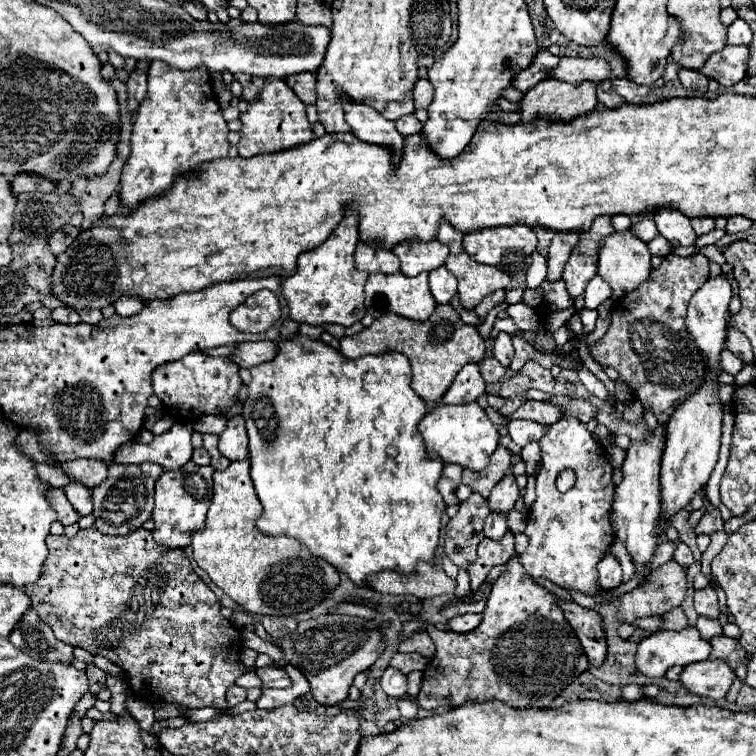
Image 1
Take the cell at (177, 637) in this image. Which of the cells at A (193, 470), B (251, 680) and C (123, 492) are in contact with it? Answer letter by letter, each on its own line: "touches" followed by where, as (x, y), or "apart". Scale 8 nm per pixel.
A: touches (162, 544)
B: touches (238, 676)
C: touches (115, 534)

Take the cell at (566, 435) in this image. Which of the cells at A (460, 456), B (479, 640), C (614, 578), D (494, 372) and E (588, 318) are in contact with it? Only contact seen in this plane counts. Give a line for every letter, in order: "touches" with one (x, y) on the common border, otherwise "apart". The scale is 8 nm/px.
A: apart
B: touches (524, 566)
C: touches (597, 571)
D: apart
E: apart

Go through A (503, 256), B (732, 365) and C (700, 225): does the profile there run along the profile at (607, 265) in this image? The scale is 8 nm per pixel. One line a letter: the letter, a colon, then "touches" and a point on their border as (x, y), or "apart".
A: apart
B: apart
C: apart

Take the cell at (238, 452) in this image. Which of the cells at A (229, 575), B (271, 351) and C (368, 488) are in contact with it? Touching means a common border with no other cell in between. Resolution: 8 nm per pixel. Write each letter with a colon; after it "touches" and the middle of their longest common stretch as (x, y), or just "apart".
A: touches (238, 460)
B: apart
C: touches (247, 435)

